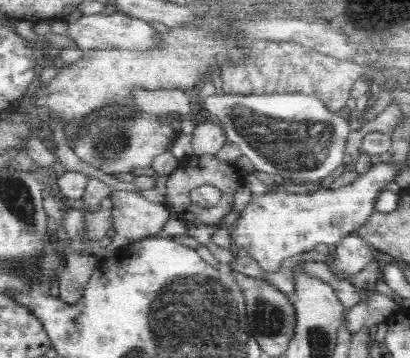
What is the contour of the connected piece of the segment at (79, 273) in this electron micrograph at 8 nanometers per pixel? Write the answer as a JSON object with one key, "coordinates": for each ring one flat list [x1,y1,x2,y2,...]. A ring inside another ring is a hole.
{"coordinates":[[66,250,66,265,59,275,59,299,66,304,76,304,90,280,98,262,93,254,76,254]]}

